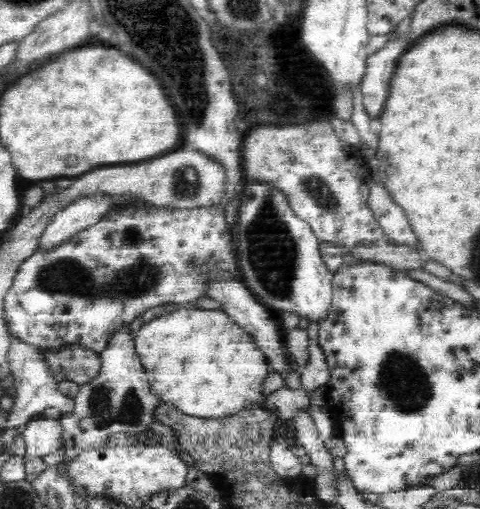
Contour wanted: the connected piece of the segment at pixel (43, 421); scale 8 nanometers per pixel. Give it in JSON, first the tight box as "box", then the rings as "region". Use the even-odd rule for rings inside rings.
{"box":[22,416,62,458],"region":[[[44,416],[36,417],[27,422],[22,434],[26,452],[38,458],[56,452],[62,444],[59,421]]]}

